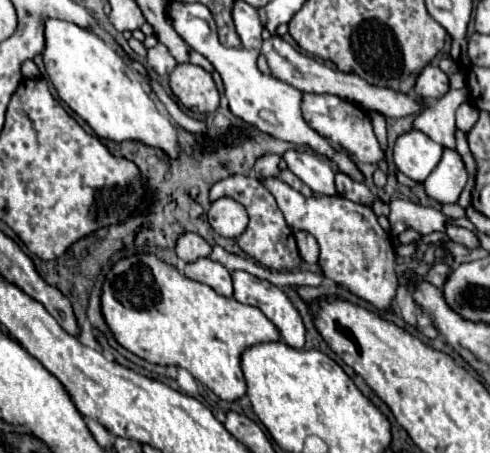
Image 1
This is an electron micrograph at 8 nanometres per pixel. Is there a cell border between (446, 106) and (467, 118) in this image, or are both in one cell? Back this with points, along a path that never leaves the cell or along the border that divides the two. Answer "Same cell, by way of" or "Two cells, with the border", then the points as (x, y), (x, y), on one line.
Two cells, with the border (457, 129), (455, 123), (455, 113), (464, 102), (469, 101)

